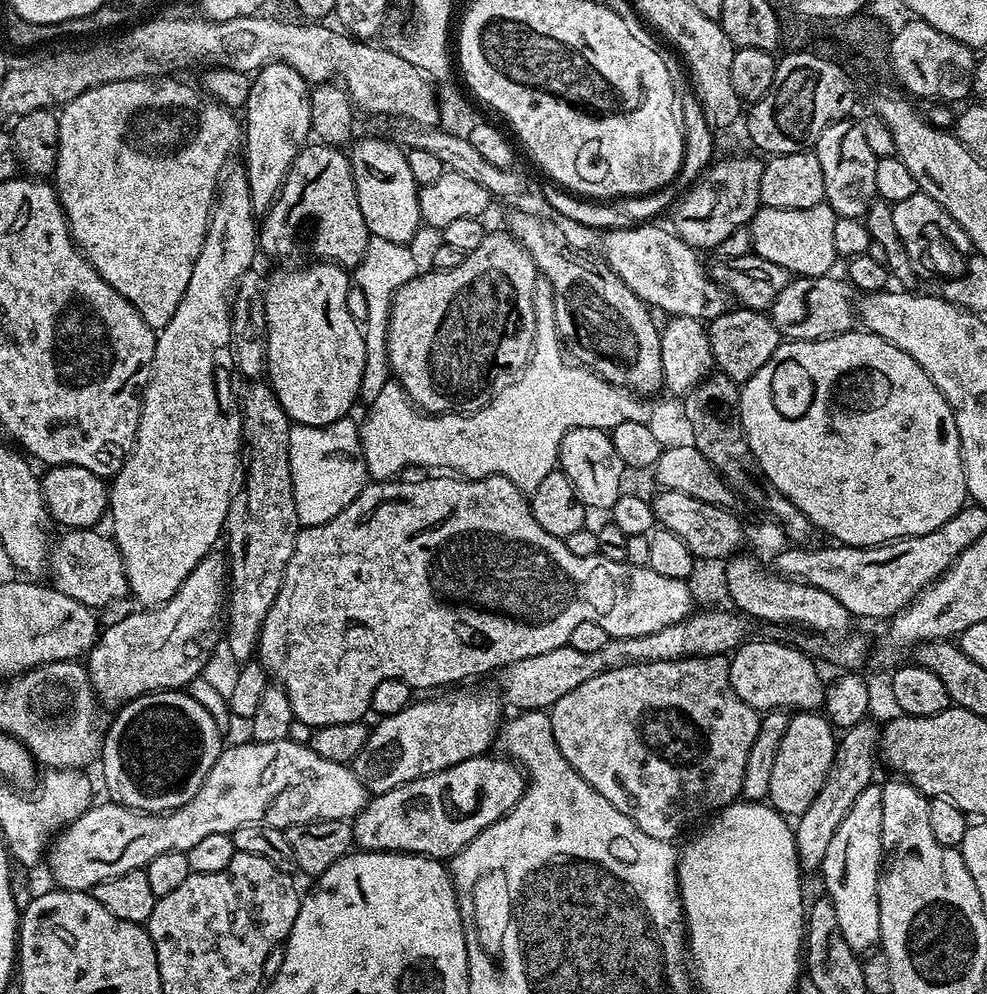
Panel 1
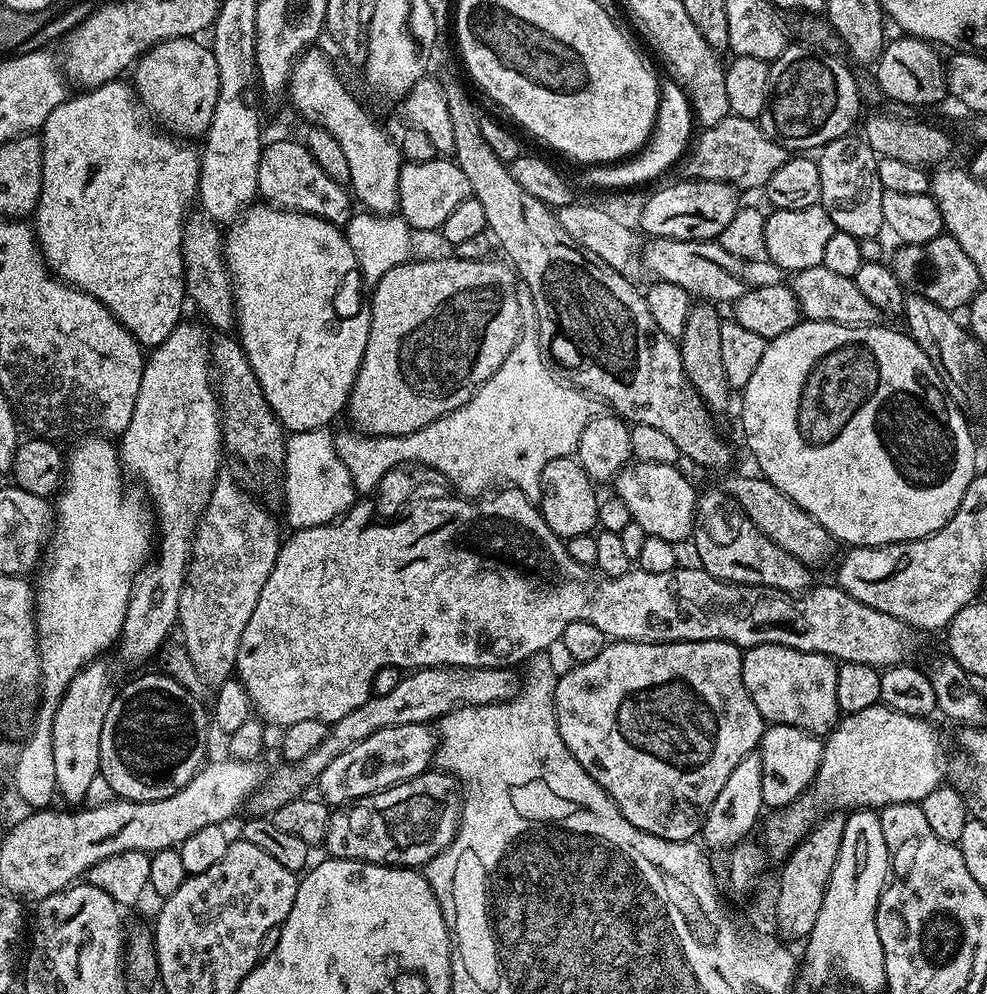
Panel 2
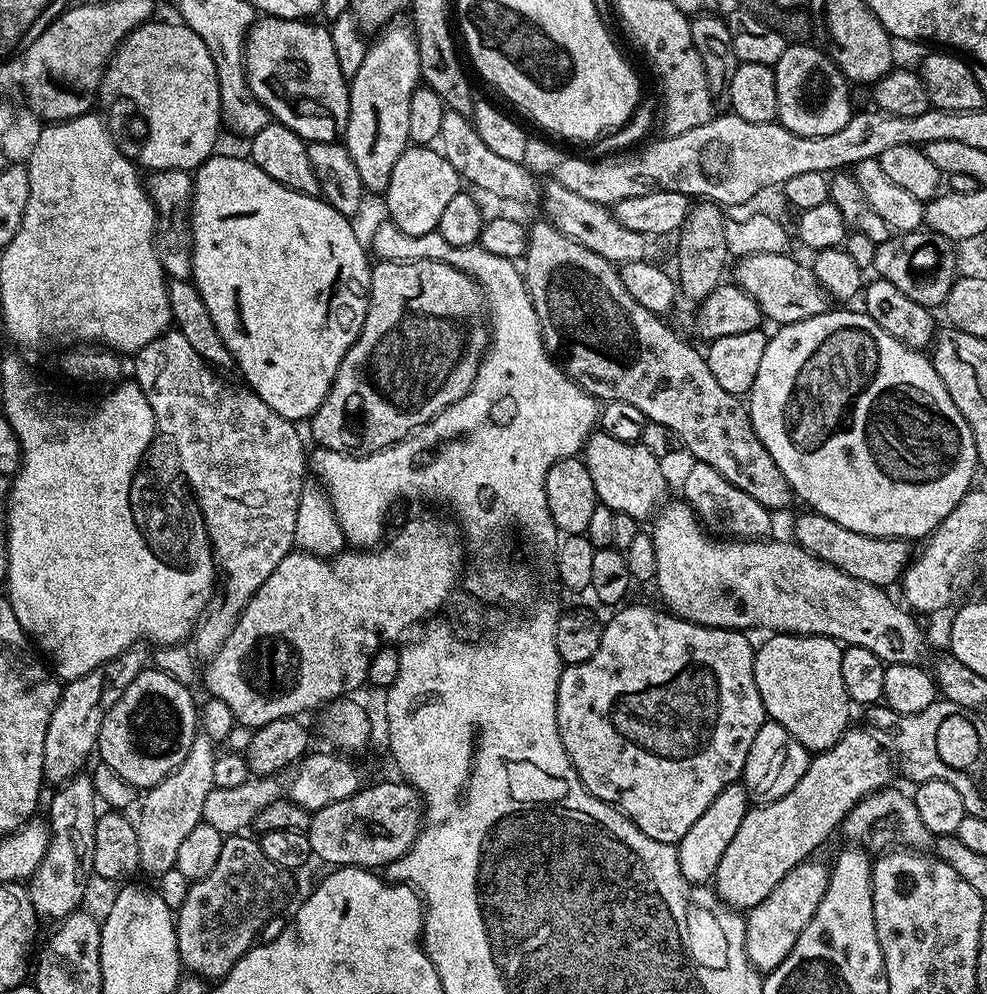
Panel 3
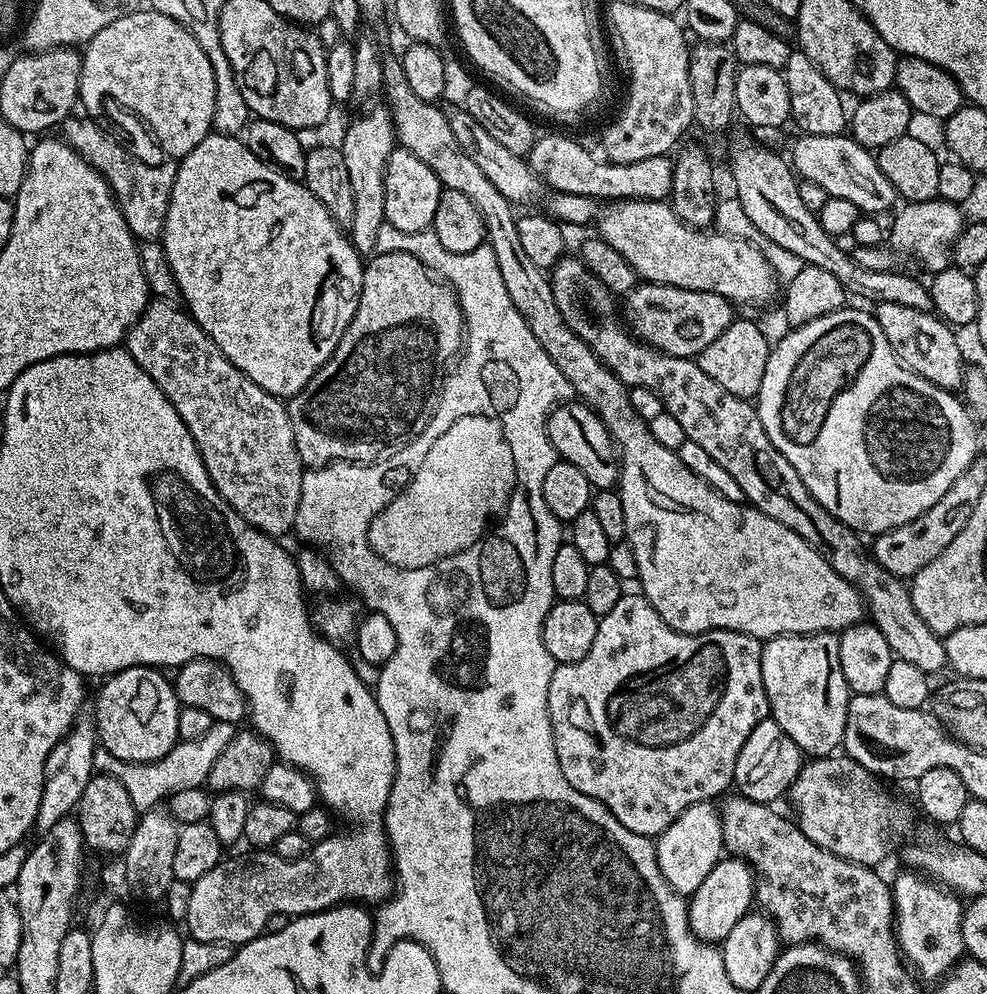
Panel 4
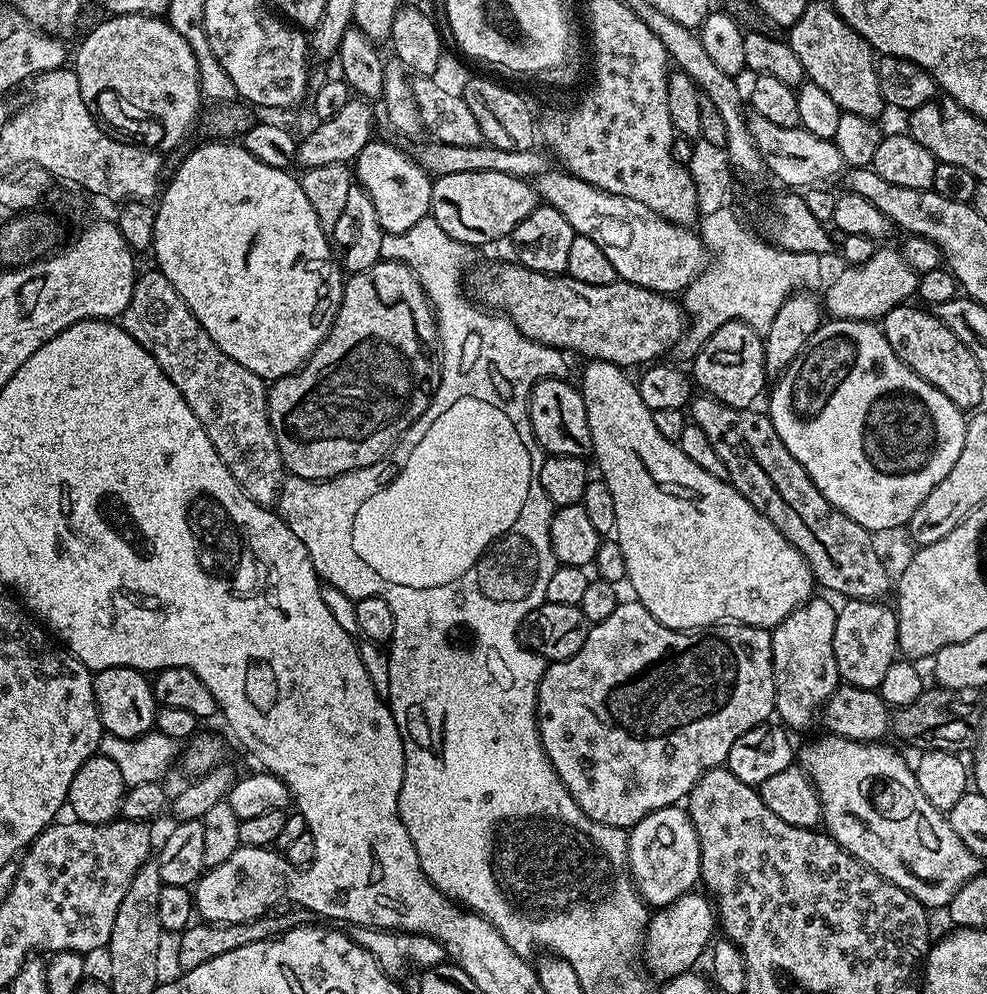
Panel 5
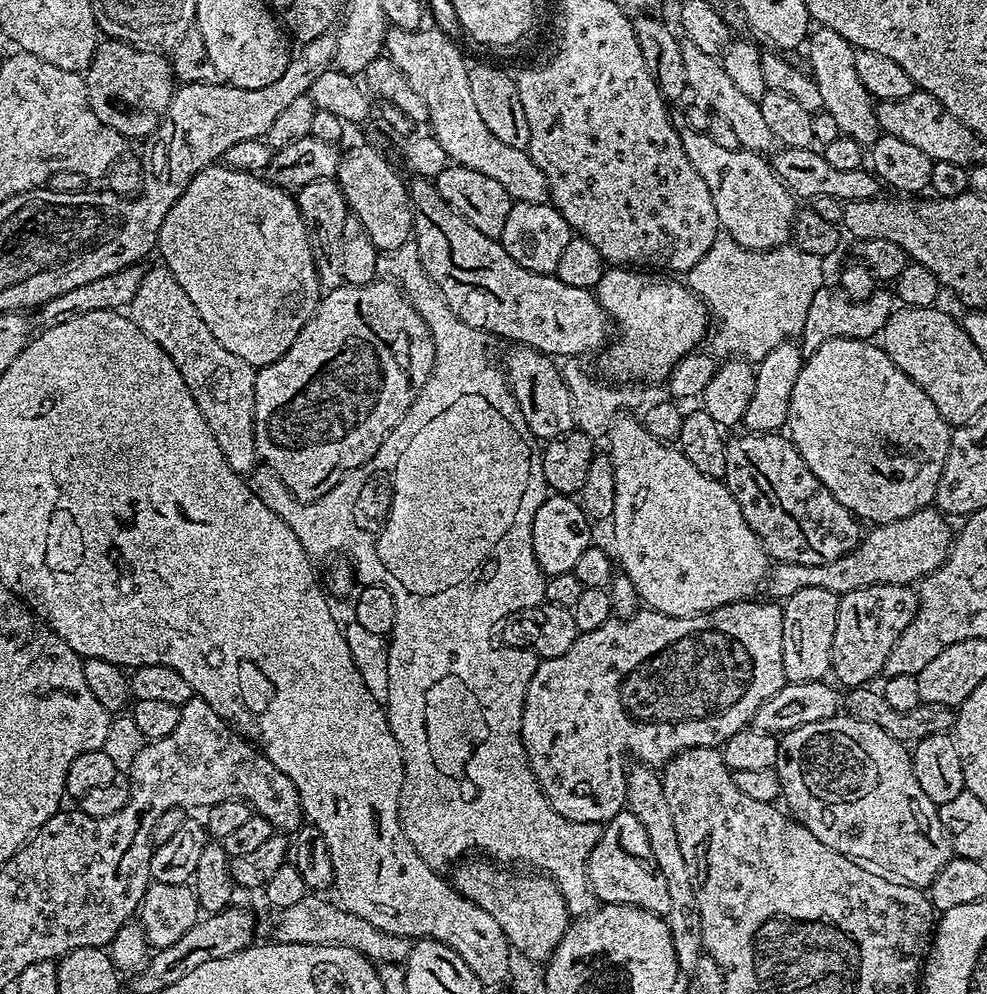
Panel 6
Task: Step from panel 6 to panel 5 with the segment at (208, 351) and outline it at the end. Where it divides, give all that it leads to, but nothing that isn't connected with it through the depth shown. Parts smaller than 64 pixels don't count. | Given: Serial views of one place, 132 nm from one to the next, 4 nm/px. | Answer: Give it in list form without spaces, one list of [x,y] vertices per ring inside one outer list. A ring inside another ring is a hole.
[[[158,270],[151,271],[137,275],[130,306],[118,318],[120,327],[152,355],[166,378],[182,390],[182,398],[186,398],[190,410],[202,422],[206,438],[214,442],[218,458],[226,462],[226,470],[234,474],[238,486],[254,502],[275,505],[286,469],[270,426],[265,381],[225,354],[194,318],[170,278]]]

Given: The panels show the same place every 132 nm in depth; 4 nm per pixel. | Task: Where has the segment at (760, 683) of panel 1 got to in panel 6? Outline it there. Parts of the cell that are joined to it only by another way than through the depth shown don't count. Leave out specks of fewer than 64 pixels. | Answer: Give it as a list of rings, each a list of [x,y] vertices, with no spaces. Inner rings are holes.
[[[798,590],[789,600],[783,601],[782,618],[782,666],[784,678],[789,684],[794,682],[814,682],[829,675],[832,666],[832,647],[834,646],[834,622],[838,618],[840,601],[830,590]]]

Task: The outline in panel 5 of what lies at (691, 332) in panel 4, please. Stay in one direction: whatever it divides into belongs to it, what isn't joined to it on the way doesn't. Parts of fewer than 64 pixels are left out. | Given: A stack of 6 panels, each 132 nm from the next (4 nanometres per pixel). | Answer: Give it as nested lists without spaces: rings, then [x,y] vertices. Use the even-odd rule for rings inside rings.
[[[519,262],[511,263],[492,264],[482,269],[476,276],[476,285],[470,288],[471,295],[482,302],[485,309],[510,317],[526,338],[548,348],[558,348],[568,354],[577,352],[588,360],[605,360],[617,364],[619,368],[632,370],[635,364],[648,366],[659,361],[663,352],[671,353],[685,334],[686,313],[677,301],[676,304],[672,301],[675,299],[671,295],[652,292],[649,288],[619,278],[606,286],[590,286],[567,274],[535,272]]]

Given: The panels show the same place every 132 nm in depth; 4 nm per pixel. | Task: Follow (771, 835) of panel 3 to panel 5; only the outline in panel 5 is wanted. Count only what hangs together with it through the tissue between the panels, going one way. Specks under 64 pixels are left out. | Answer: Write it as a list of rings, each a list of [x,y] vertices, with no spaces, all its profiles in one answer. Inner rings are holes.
[[[693,890],[651,915],[648,931],[644,934],[643,959],[653,977],[671,978],[693,971],[700,955],[709,951],[717,935],[715,932],[718,932],[718,913],[713,901],[707,895],[699,896],[698,893],[699,891]]]

